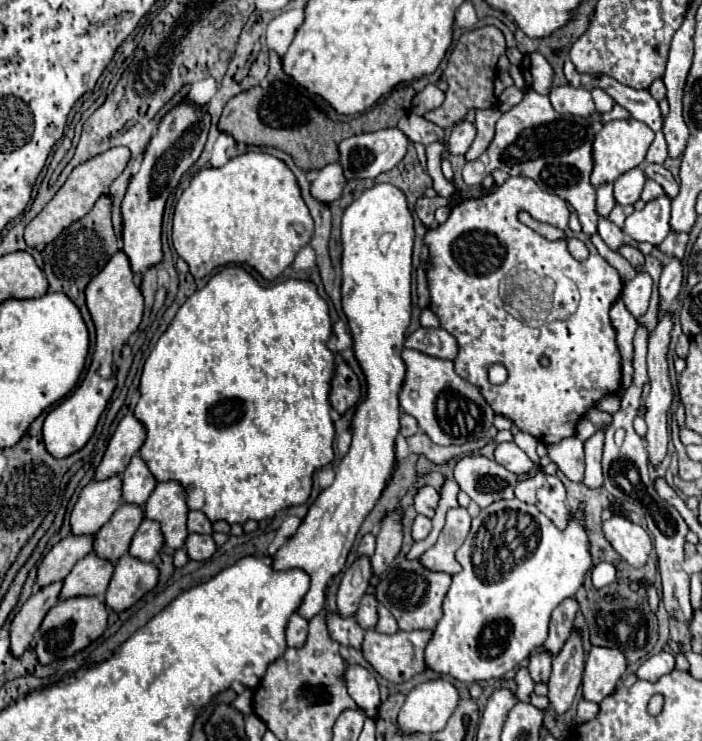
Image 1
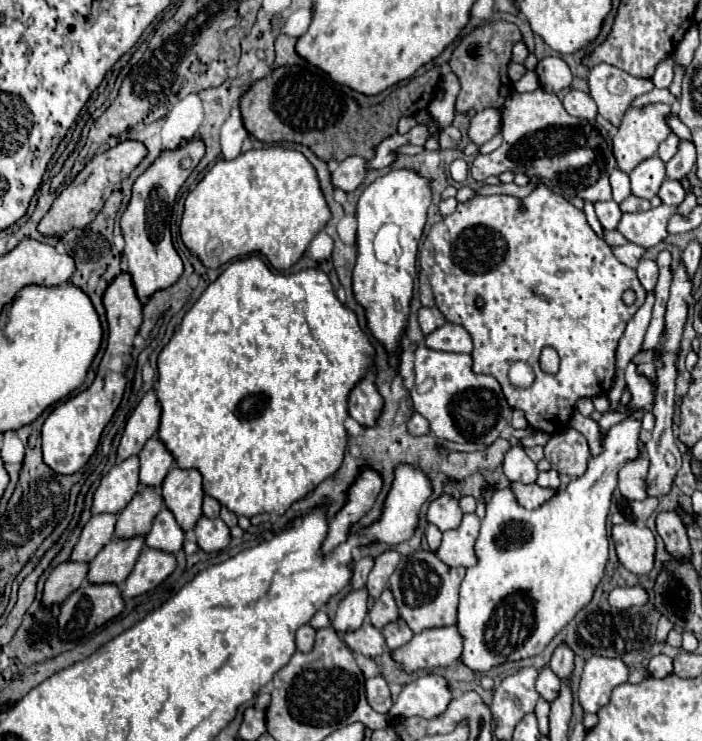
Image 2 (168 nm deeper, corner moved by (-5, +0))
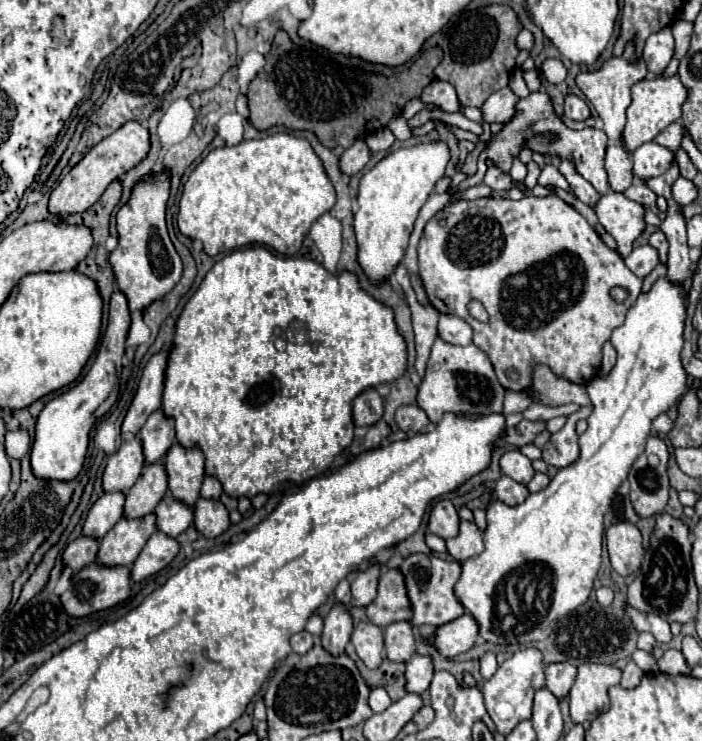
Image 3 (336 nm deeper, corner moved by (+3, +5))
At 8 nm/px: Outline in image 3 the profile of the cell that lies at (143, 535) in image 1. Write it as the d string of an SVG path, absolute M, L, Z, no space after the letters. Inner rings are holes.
M166 492L166 496L160 500L154 514L156 514L156 528L168 534L170 538L176 538L192 524L192 510L186 504L174 500L170 492Z

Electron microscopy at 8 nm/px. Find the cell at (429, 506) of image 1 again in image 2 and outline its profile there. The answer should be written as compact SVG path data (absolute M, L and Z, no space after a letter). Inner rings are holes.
M444 493L440 499L430 503L428 521L432 525L436 525L442 533L450 531L450 529L456 529L462 521L462 509L460 509L458 501L452 495Z

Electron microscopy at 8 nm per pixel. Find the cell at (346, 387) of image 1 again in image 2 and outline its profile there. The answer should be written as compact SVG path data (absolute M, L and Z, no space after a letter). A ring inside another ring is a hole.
M362 379L350 395L350 417L364 427L374 427L384 409L384 399L372 379Z

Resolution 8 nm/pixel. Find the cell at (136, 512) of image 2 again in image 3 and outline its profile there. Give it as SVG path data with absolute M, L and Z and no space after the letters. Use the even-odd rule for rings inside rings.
M148 464L142 468L138 482L128 490L124 502L124 518L144 518L154 512L168 488L164 464Z

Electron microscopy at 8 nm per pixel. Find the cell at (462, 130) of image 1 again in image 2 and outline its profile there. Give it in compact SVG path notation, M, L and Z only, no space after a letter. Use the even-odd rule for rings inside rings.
M488 107L480 113L476 113L474 119L470 121L470 129L468 129L470 139L476 145L484 145L496 133L500 133L500 123L502 123L502 111L498 107Z

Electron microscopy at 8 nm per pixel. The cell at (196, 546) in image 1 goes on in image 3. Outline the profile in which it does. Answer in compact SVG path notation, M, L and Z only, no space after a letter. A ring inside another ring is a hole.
M198 498L194 504L194 526L204 538L216 538L230 526L228 510L220 500Z

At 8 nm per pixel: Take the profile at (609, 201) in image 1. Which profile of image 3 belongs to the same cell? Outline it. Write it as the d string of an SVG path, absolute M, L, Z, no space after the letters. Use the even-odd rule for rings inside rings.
M608 146L606 150L606 172L610 188L616 192L624 192L632 182L632 158L622 146Z

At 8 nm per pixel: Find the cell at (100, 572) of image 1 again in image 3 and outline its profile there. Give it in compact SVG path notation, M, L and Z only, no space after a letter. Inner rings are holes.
M154 514L144 518L126 520L122 518L102 540L96 564L100 566L130 566L146 540L156 532Z

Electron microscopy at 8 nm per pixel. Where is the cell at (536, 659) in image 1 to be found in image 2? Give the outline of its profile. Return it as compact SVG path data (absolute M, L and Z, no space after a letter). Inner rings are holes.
M544 667L540 671L540 675L538 675L536 689L538 689L542 699L552 703L558 697L558 693L560 693L560 679L556 679L556 675L552 675L552 671L548 671L548 667Z

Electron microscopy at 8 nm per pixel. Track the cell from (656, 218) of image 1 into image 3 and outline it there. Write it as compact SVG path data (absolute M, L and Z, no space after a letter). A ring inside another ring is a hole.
M610 192L600 198L594 210L600 224L618 242L618 254L626 258L632 252L634 240L646 230L644 206L628 200L624 194Z

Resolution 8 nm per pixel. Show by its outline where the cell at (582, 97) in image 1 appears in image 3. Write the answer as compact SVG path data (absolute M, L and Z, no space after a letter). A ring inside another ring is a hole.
M568 94L564 98L564 116L572 118L572 120L586 120L590 116L590 108L580 96Z

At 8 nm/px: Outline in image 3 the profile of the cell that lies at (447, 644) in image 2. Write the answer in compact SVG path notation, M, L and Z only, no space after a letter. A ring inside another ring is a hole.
M462 614L460 618L438 626L432 638L432 644L444 658L458 656L460 652L466 652L474 646L474 640L478 636L478 626L470 614Z

